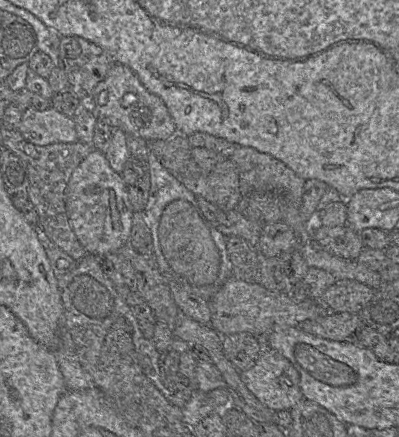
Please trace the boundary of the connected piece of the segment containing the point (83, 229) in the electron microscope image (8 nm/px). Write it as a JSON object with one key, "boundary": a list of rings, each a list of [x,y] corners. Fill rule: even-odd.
{"boundary":[[[92,150],[74,169],[65,190],[65,205],[69,223],[88,254],[117,253],[129,242],[134,210],[121,174],[111,168],[102,151]]]}

